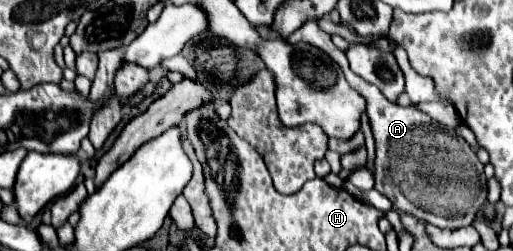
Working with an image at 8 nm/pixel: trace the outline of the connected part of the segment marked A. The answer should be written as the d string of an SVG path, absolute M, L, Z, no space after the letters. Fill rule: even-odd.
M306 21L300 29L296 29L288 43L296 41L304 41L326 51L326 55L342 67L346 81L366 99L366 115L376 145L374 189L386 195L394 203L396 211L414 215L416 219L428 221L440 229L454 231L472 225L474 209L480 209L474 205L474 197L488 191L488 179L484 175L484 163L480 163L476 151L458 135L458 131L434 121L428 113L416 107L390 103L378 87L366 83L350 71L346 53L330 41L330 35L324 33L316 21Z

